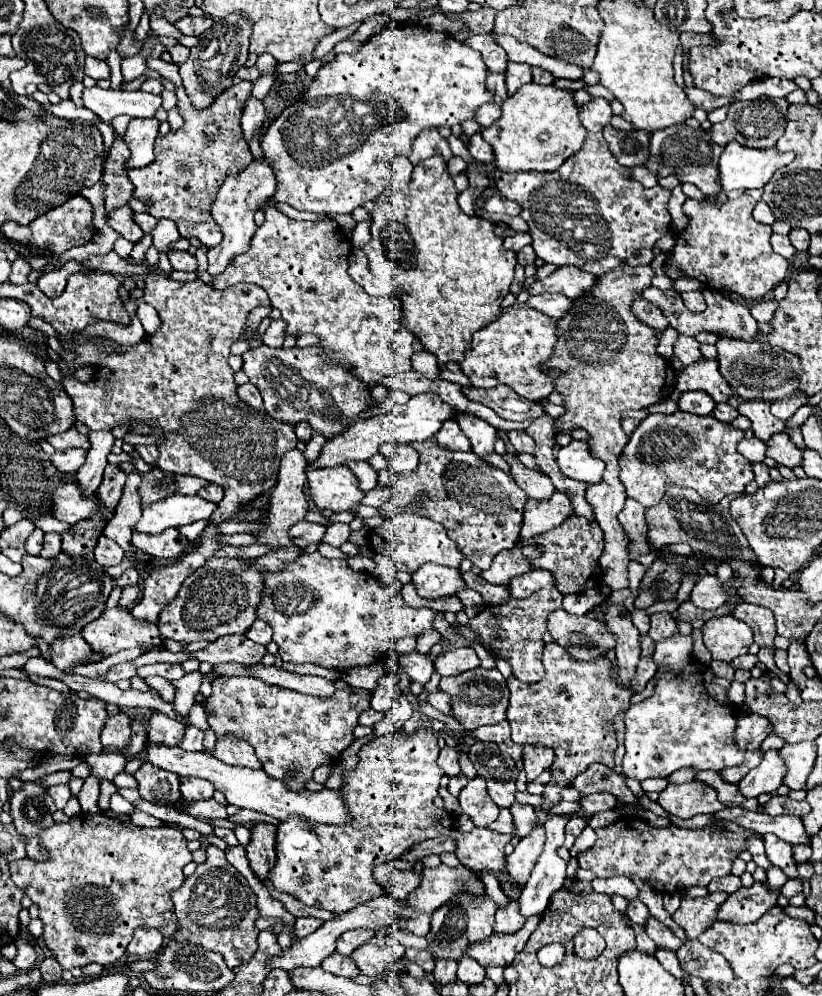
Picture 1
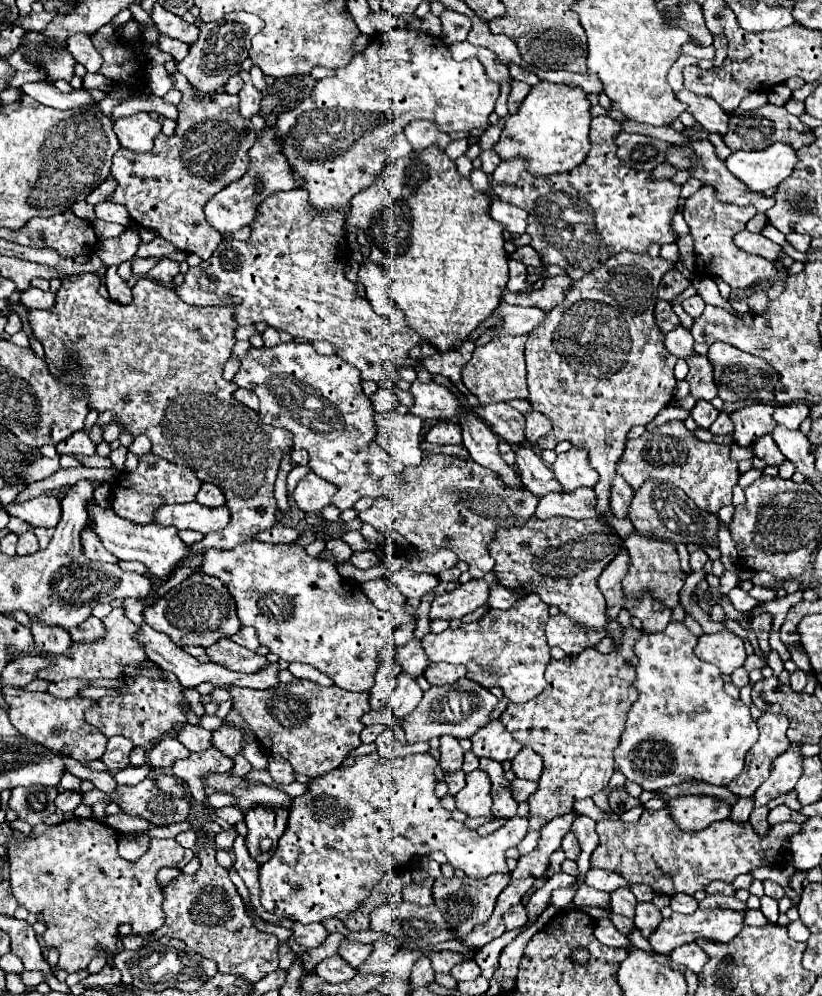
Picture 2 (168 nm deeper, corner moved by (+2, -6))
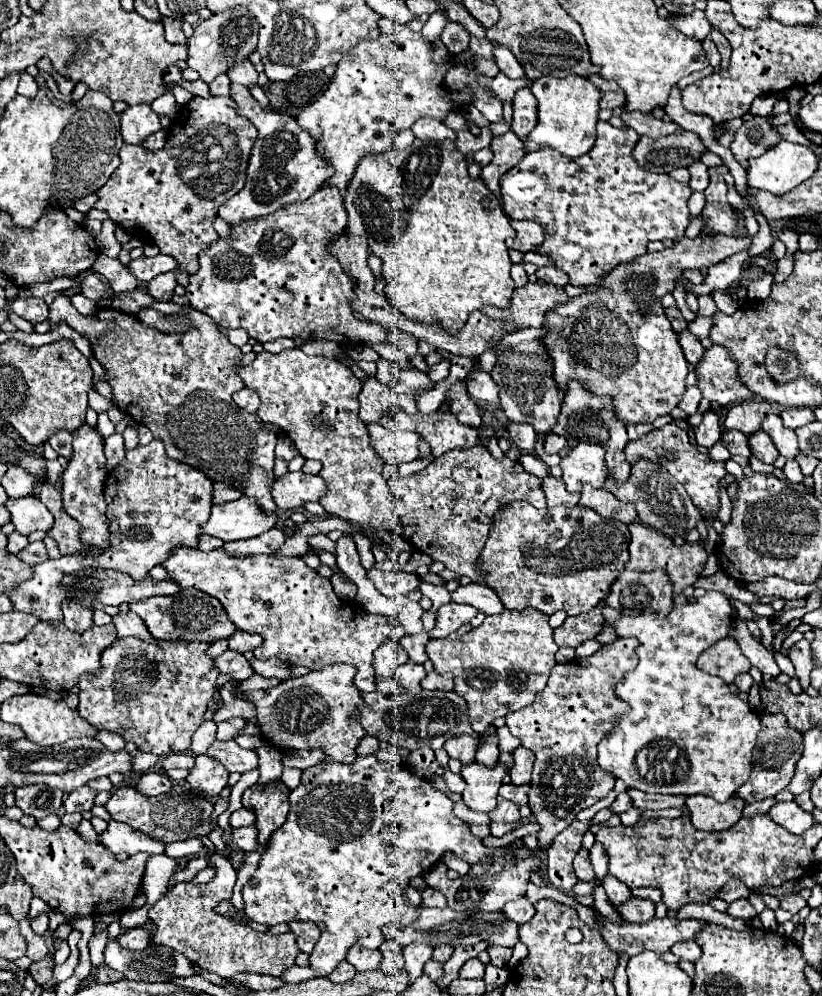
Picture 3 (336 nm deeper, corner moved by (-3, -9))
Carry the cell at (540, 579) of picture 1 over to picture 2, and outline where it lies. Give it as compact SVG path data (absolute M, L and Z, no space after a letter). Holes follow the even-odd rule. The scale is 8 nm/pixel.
M492 584L492 588L490 588L490 598L488 598L488 606L490 606L490 608L508 610L508 608L514 606L520 598L522 598L520 592L510 592L510 588L502 588L502 584Z

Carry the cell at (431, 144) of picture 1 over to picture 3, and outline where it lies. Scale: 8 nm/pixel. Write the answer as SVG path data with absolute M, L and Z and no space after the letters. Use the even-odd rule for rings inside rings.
M421 117L413 127L413 133L423 141L443 141L443 139L455 139L455 131L449 129L441 119L433 117Z

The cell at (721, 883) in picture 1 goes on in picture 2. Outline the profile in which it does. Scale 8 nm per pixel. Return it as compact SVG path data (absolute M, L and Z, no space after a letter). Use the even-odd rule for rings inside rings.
M710 882L706 886L706 894L724 894L724 896L734 896L734 886L726 884L726 882Z

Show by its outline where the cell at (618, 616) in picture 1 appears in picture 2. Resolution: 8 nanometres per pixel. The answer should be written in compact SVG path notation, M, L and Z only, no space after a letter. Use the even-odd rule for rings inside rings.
M532 516L520 528L500 528L490 544L490 556L496 560L494 570L502 586L512 590L524 586L526 592L538 592L546 604L558 606L562 614L570 616L576 624L606 630L616 648L620 648L624 628L618 620L608 620L606 600L596 584L600 572L618 554L620 544L622 540L604 520L538 520Z

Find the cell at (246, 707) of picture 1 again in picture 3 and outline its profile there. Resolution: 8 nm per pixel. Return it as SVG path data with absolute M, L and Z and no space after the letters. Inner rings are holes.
M331 665L283 681L267 691L251 691L247 697L257 707L257 719L265 741L281 751L323 749L327 755L325 761L351 763L357 757L355 747L365 737L363 727L353 719L353 713L361 703L361 693L353 685L353 677L355 667Z

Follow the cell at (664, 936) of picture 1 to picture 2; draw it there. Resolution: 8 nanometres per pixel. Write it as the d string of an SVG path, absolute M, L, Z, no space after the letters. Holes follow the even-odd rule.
M638 904L636 906L636 916L634 916L634 924L636 928L642 932L644 938L650 938L650 932L654 932L654 928L658 928L658 924L662 922L662 914L658 908L654 908L652 904Z

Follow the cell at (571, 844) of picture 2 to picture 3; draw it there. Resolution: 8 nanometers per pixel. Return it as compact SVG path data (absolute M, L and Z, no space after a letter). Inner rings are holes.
M579 849L579 853L573 859L573 869L575 869L575 875L579 881L595 881L595 871L589 861L589 851Z

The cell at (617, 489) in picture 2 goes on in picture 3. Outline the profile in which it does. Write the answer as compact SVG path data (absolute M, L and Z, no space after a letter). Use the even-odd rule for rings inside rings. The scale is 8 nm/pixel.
M571 379L571 383L567 383L567 391L563 393L563 407L561 407L559 419L557 419L555 427L551 429L551 433L563 435L569 441L571 439L601 441L601 445L605 449L605 463L607 463L609 475L613 475L617 481L625 481L629 477L631 465L627 463L625 453L623 453L623 449L629 441L627 431L625 431L625 423L615 415L615 407L611 407L611 399L591 395L589 391L585 391L583 383L579 383L577 379Z

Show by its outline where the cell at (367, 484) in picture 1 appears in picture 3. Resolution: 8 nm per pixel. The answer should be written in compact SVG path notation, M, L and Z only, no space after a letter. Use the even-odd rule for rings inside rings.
M287 349L277 355L273 353L259 353L257 359L239 369L239 377L243 379L245 387L253 389L261 397L261 407L257 417L263 423L277 425L297 447L297 451L305 459L317 459L323 469L319 477L325 481L327 491L319 499L323 509L329 515L337 515L349 523L365 525L367 529L385 529L391 531L395 527L395 513L393 513L393 495L389 491L387 479L381 475L383 459L371 449L367 427L359 421L359 401L357 395L361 391L361 381L351 373L347 365L337 359L327 357L311 357L299 349Z

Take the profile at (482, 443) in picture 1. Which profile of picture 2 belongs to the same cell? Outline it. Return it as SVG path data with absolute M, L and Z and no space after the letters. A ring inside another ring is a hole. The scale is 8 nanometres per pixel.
M416 380L414 384L410 384L410 394L414 396L414 406L410 408L410 412L416 416L422 416L422 420L458 422L458 416L462 414L462 406L458 398L448 388L436 382L424 384Z

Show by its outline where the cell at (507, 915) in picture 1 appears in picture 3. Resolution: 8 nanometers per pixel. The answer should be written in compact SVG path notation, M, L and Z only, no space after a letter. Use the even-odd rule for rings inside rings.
M521 897L521 899L517 899L517 901L507 903L507 905L503 907L503 913L505 913L507 919L523 925L523 923L527 923L527 921L535 915L535 907L533 907L533 903L531 903L527 897Z

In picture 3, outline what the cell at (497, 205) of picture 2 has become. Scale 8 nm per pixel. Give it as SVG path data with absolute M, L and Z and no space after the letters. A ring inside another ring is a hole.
M511 221L511 227L517 233L513 245L509 245L511 249L517 249L521 253L537 251L537 247L545 241L545 231L535 221Z

